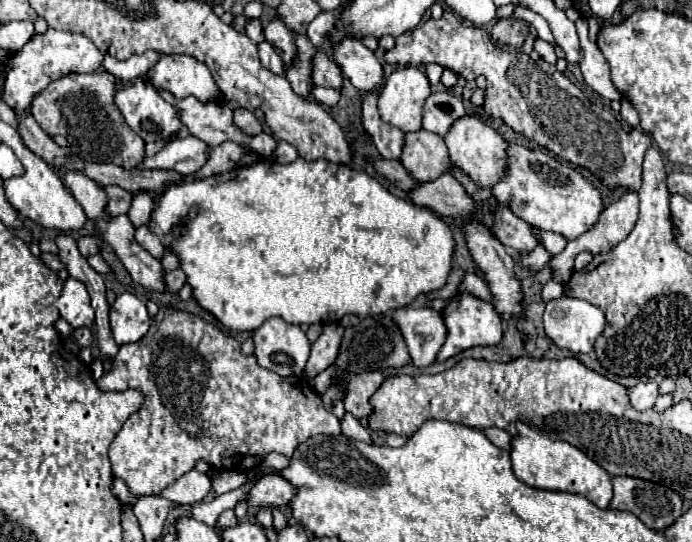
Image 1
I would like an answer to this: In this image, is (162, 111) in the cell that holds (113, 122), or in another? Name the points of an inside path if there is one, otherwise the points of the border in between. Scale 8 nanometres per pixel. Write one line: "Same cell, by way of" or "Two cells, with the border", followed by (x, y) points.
Two cells, with the border (117, 90), (113, 99), (116, 108), (120, 110), (126, 124), (136, 134), (139, 134), (145, 143)

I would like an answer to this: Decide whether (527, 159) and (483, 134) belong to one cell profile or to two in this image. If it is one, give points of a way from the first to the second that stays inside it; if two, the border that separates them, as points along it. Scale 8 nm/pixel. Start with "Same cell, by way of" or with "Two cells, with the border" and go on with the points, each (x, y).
Two cells, with the border (492, 189), (500, 180), (503, 180), (503, 177), (506, 177), (508, 169), (508, 148), (510, 147), (510, 143)

